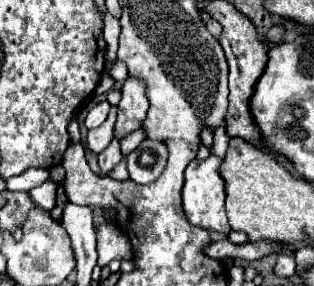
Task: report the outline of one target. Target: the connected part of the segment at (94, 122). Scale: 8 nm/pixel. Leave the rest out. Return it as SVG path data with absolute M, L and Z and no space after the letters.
M99 102L97 106L93 106L85 118L85 126L91 130L91 128L99 128L105 120L107 120L107 114L109 114L109 102Z

